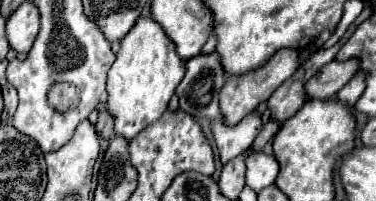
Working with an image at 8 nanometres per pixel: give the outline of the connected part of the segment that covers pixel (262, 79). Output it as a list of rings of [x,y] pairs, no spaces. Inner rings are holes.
[[[282,50],[278,52],[268,64],[264,64],[262,68],[254,70],[254,72],[248,72],[244,76],[230,76],[226,80],[226,84],[222,86],[222,92],[220,92],[220,114],[224,118],[224,124],[228,126],[234,126],[238,124],[246,114],[254,112],[258,108],[260,102],[266,102],[268,96],[284,82],[288,80],[296,68],[300,66],[300,54],[298,52],[290,52],[290,50]]]

